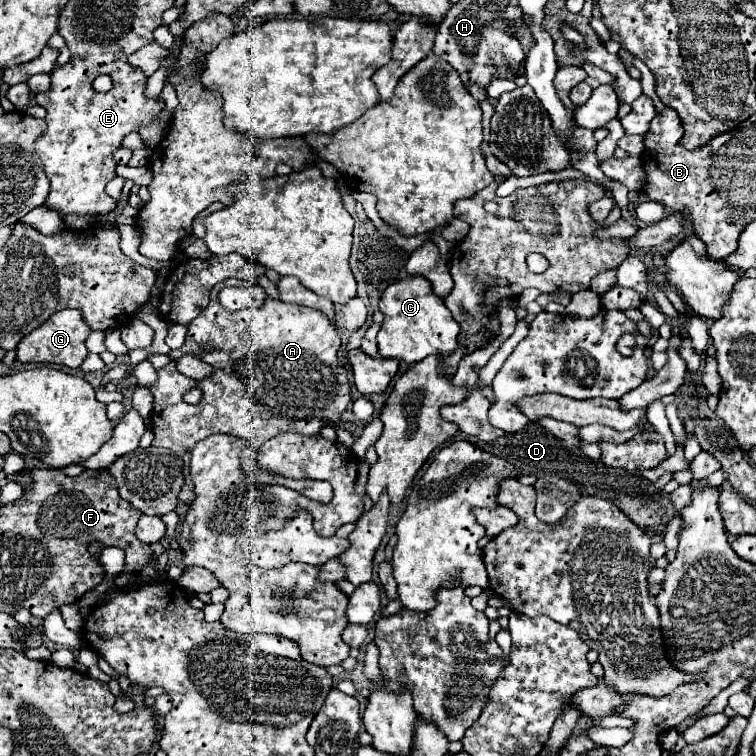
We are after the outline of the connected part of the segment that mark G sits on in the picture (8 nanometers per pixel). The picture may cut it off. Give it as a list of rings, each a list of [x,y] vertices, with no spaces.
[[[60,310],[52,314],[40,328],[32,330],[20,344],[18,344],[18,354],[16,360],[20,362],[54,362],[54,364],[64,364],[68,368],[80,368],[88,350],[84,346],[84,340],[92,328],[88,322],[82,318],[82,310]]]

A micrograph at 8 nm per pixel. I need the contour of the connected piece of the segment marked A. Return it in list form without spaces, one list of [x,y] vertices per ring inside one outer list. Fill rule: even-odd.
[[[230,278],[212,288],[210,304],[188,324],[184,346],[170,352],[170,364],[158,372],[158,382],[150,390],[154,396],[154,446],[168,448],[184,460],[184,486],[178,494],[178,502],[186,506],[196,498],[188,470],[192,444],[210,434],[228,434],[246,444],[260,442],[260,446],[280,432],[320,434],[322,426],[340,418],[352,400],[348,372],[338,360],[342,342],[336,326],[324,314],[312,308],[284,304],[270,296],[264,300],[262,308],[232,314],[218,302],[218,292],[224,286],[248,286],[248,282]],[[202,344],[210,344],[212,352],[200,352]],[[186,352],[192,352],[202,362],[210,364],[214,368],[212,376],[192,380],[178,372],[176,360]],[[226,372],[232,376],[230,380],[222,376]],[[190,388],[204,388],[204,398],[196,406],[182,400],[184,392]]]

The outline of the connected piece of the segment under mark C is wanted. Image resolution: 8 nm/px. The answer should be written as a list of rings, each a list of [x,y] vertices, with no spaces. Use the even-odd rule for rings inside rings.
[[[408,276],[390,284],[380,296],[378,310],[384,314],[384,322],[378,332],[378,350],[384,358],[398,358],[414,364],[428,354],[452,354],[456,350],[460,326],[444,306],[442,298],[436,298],[426,278]]]

